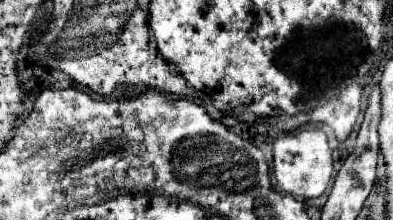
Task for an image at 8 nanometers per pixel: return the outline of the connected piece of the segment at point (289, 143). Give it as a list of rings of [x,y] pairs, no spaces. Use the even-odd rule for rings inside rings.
[[[298,129],[274,141],[274,175],[278,187],[296,199],[320,197],[332,177],[332,151],[320,129]]]

